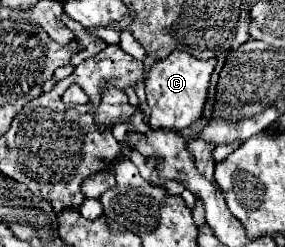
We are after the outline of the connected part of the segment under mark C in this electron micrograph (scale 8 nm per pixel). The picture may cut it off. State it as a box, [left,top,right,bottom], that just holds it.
[146,51,216,129]

